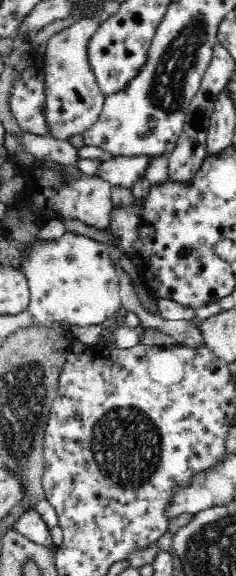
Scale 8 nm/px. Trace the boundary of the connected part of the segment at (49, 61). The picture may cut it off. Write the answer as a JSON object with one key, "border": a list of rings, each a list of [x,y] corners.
{"border":[[[82,19],[74,25],[54,34],[42,55],[42,86],[44,86],[44,107],[42,116],[46,122],[46,133],[59,140],[68,140],[98,121],[103,110],[105,93],[97,82],[91,59],[89,43],[99,23]]]}

